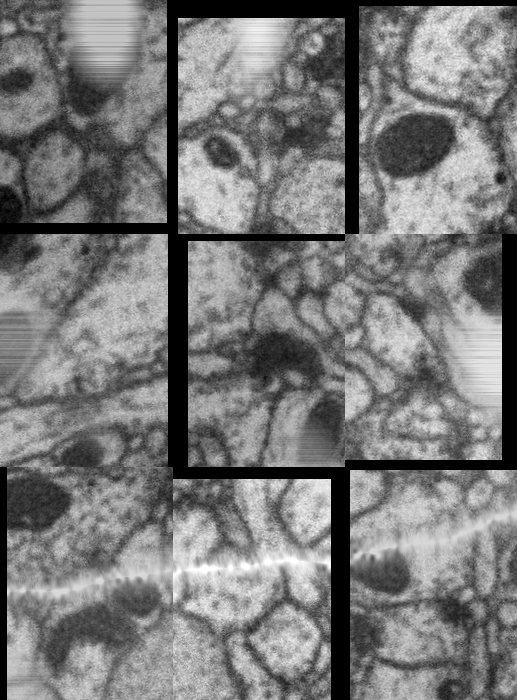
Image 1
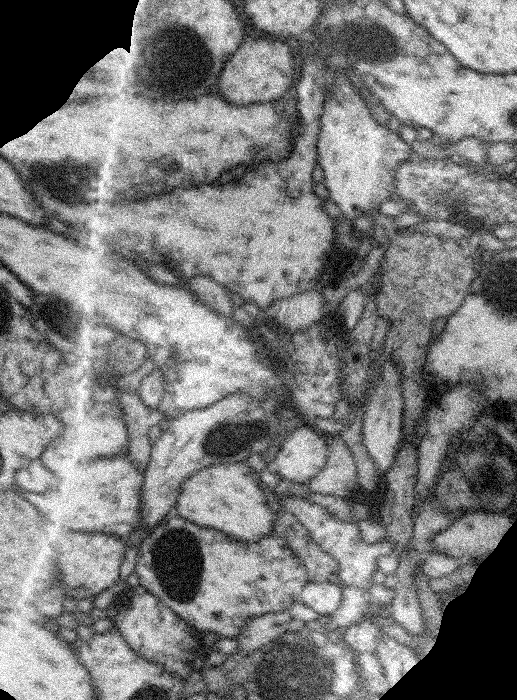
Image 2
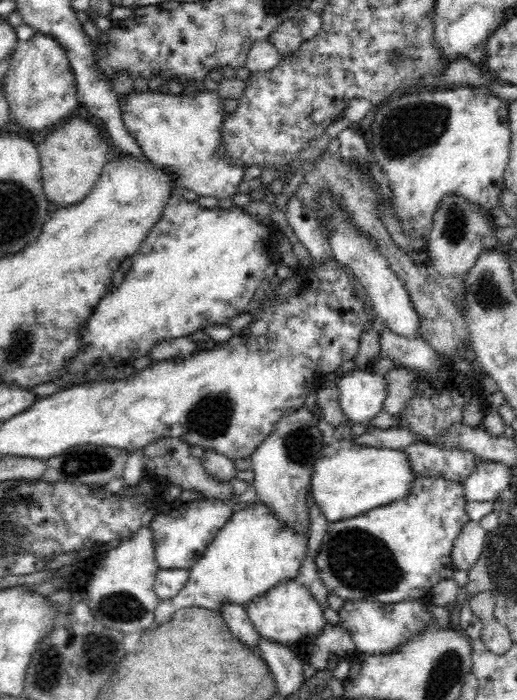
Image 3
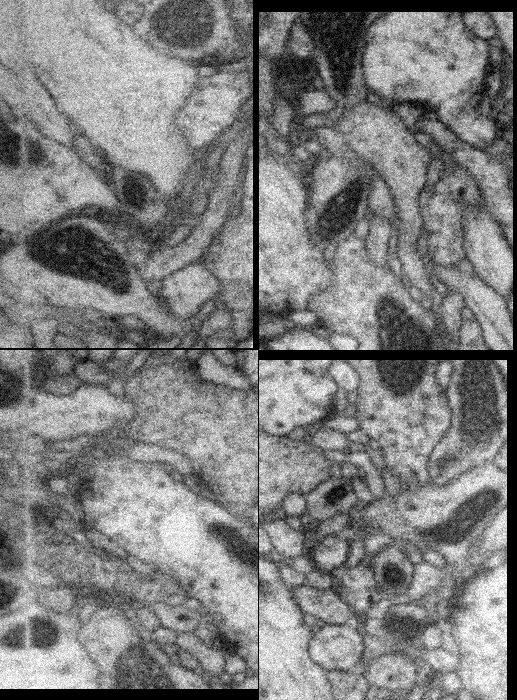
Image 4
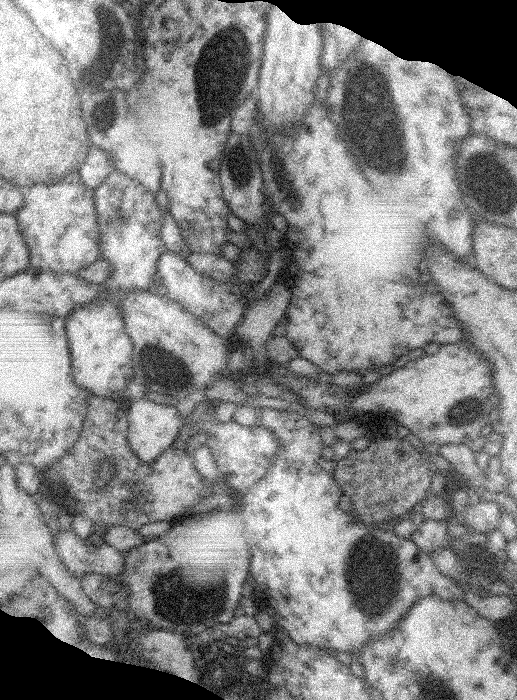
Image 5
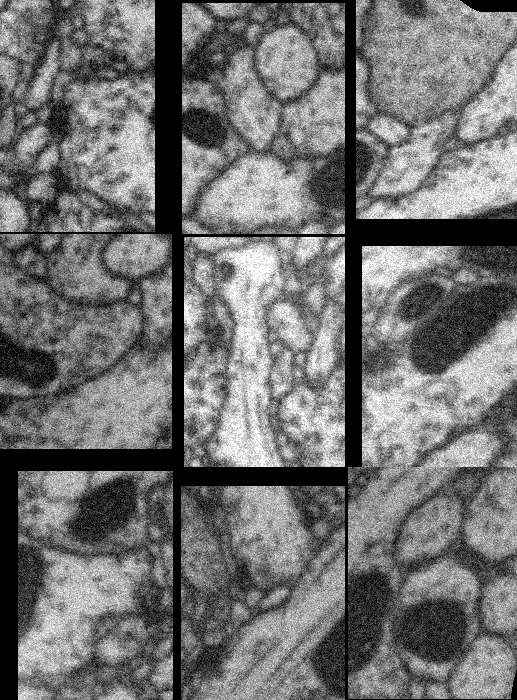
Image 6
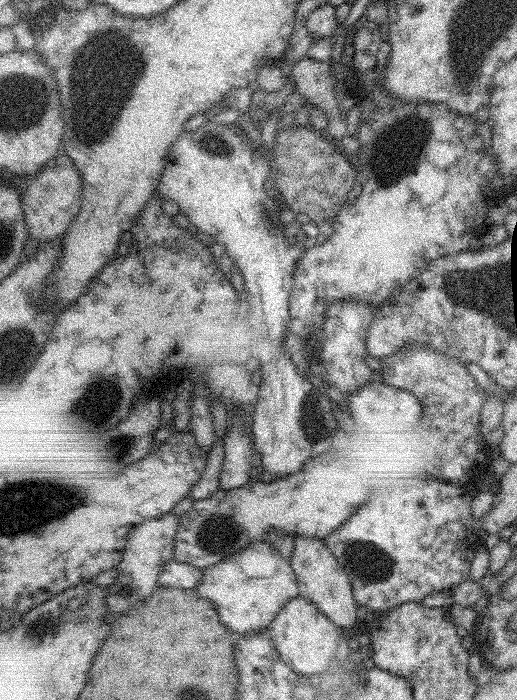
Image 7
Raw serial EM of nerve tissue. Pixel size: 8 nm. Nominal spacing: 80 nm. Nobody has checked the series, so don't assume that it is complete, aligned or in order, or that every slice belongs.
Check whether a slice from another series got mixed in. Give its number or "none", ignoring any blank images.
4

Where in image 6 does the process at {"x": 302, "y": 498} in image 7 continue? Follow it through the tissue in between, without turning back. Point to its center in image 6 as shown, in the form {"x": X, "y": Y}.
{"x": 255, "y": 190}

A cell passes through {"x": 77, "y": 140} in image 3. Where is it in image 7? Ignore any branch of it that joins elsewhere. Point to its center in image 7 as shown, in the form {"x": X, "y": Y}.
{"x": 53, "y": 199}

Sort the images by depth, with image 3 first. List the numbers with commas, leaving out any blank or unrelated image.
3, 2, 1, 5, 7, 6

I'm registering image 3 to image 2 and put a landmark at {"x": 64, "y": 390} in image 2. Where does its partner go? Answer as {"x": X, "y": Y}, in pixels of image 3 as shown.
{"x": 133, "y": 501}

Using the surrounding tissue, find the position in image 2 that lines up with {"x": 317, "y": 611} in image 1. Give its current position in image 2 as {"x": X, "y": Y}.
{"x": 127, "y": 566}

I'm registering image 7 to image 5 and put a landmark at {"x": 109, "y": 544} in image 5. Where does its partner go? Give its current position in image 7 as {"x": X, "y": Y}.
{"x": 504, "y": 402}

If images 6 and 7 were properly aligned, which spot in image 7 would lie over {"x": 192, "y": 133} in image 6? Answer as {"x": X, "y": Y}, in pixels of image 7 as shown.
{"x": 378, "y": 554}

